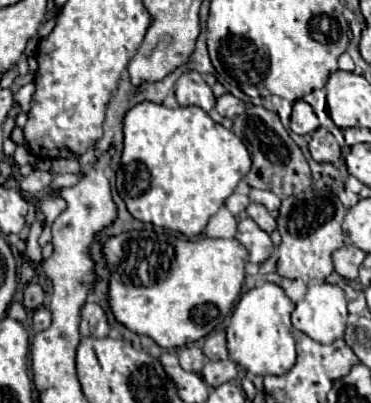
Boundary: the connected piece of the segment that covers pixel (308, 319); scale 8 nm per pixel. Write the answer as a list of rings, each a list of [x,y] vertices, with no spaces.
[[[318,283],[310,285],[306,297],[296,303],[296,309],[292,313],[292,325],[312,337],[318,343],[332,343],[344,335],[346,329],[346,319],[348,319],[348,309],[346,309],[346,295],[338,285],[330,283]]]

